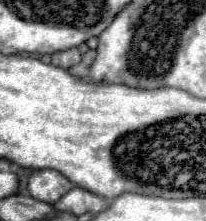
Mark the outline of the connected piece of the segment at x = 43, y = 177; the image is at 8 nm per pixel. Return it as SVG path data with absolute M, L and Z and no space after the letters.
M52 169L32 171L32 175L28 177L28 193L34 199L40 199L44 203L58 201L72 187L74 185L64 175L60 175L58 171L52 171Z

